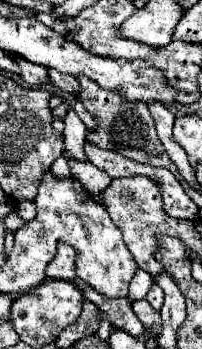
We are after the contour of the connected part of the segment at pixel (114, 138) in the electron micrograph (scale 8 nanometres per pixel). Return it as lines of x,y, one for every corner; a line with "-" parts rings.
84,76
78,78
82,84
82,92
78,96
78,100
86,106
86,110
98,120
98,130
88,134
88,142
98,146
98,148
106,148
106,150
116,150
122,156
136,160
136,162
144,162
144,164
152,164
152,166
162,166
168,168
170,172
174,172
174,176
178,176
178,172
174,170
174,162
166,156
158,136
156,136
156,128
154,128
154,120
150,116
150,110
146,104
142,102
128,102
126,98
118,96
118,92
112,90
104,90
98,84
94,84
92,80
86,80

